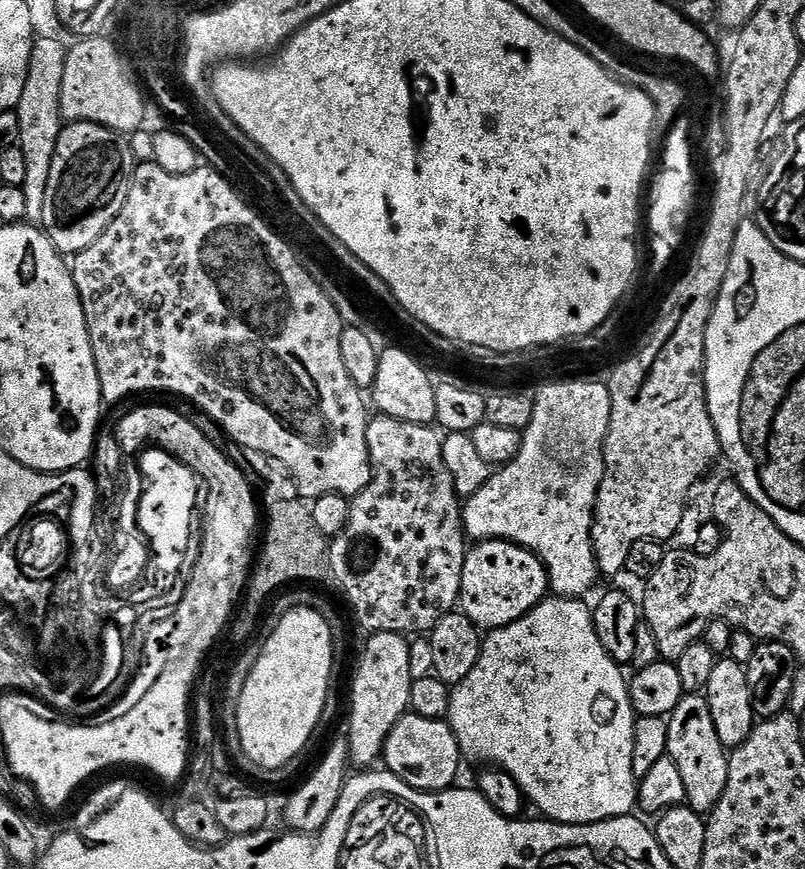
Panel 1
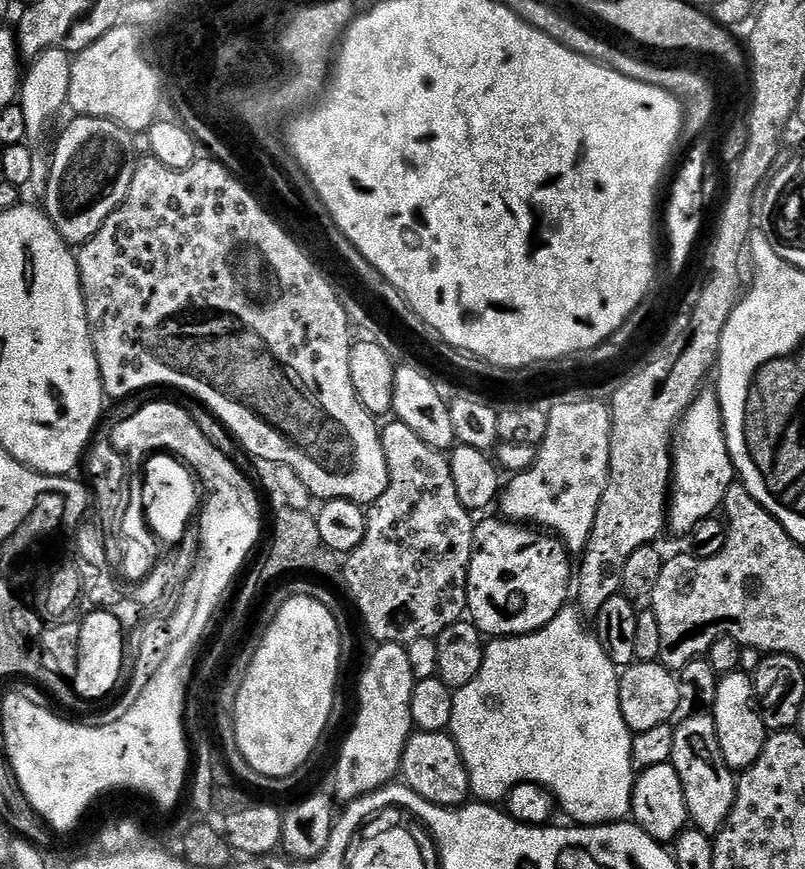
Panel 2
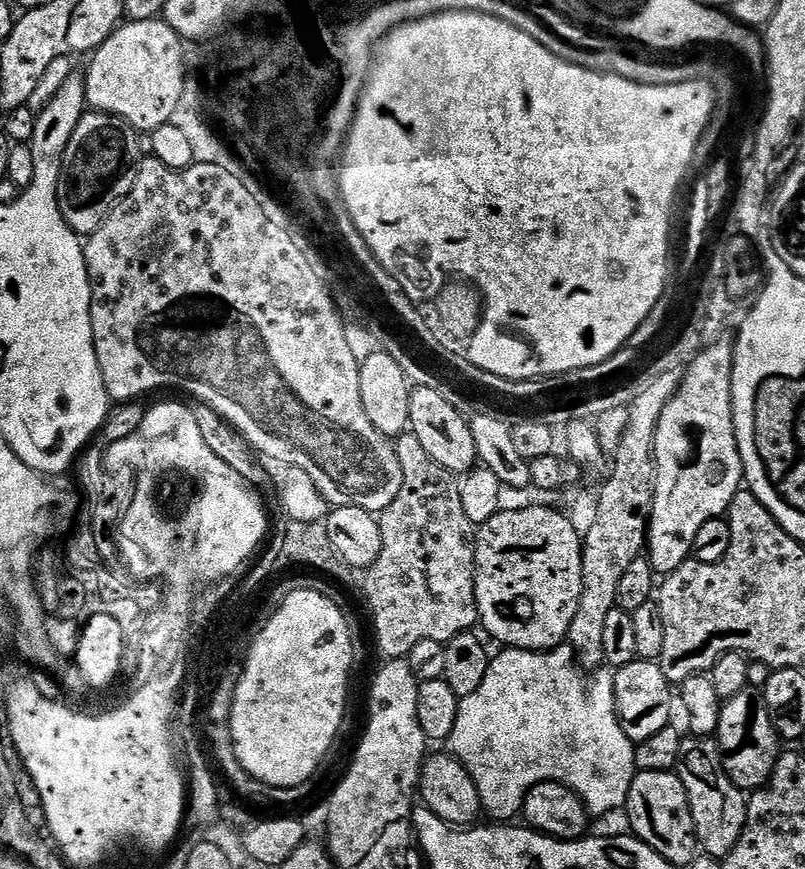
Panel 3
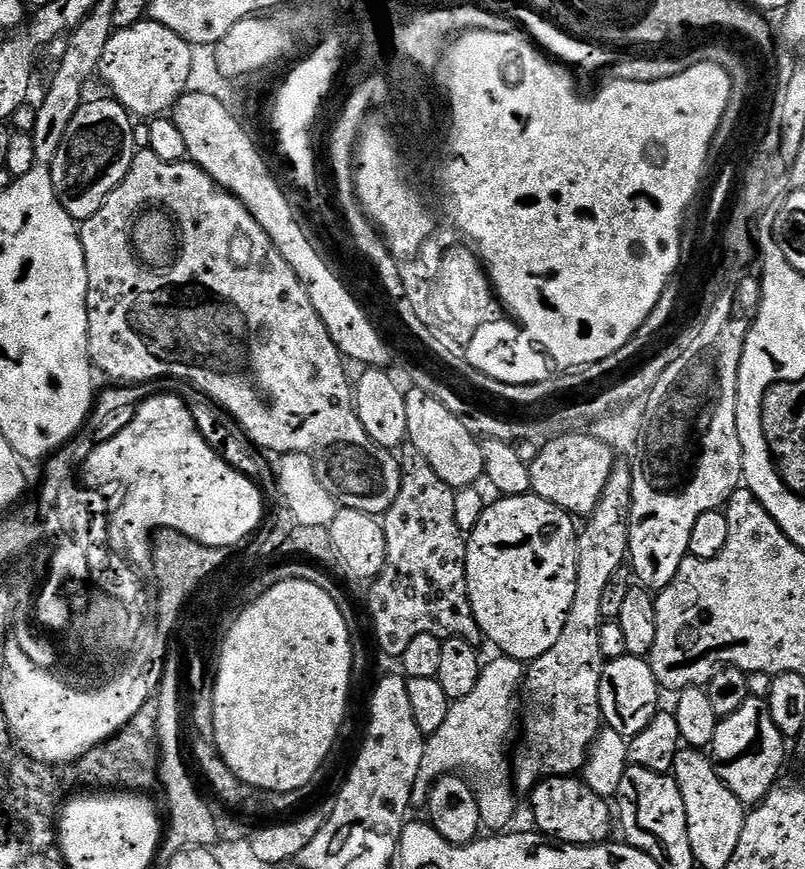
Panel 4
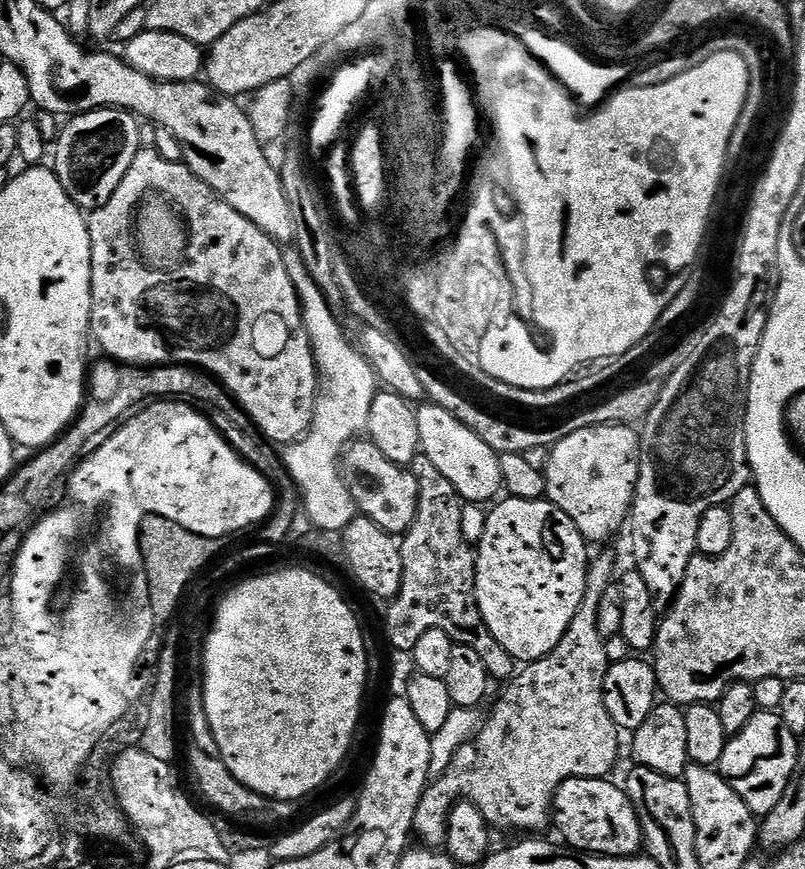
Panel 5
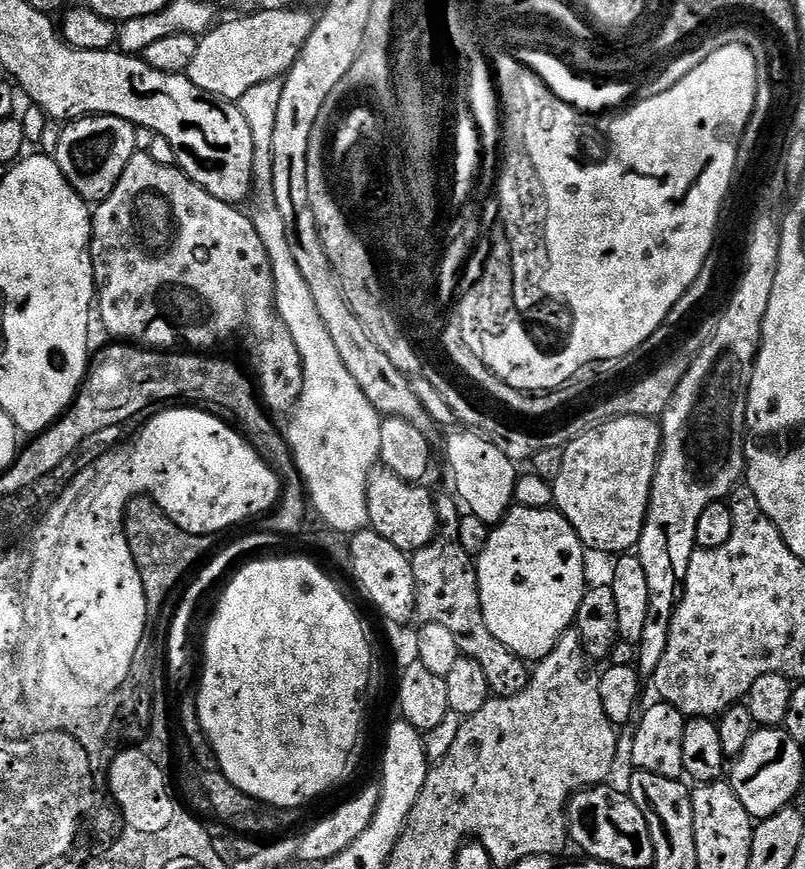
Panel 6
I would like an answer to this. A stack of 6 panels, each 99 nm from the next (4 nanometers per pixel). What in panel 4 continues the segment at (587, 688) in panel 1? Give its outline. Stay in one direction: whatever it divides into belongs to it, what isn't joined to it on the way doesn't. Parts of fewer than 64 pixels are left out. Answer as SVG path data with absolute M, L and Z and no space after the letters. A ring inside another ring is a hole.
M499 659L479 669L474 683L467 689L469 692L457 704L455 701L449 707L446 722L442 722L442 726L438 726L438 730L427 737L420 771L420 780L424 782L435 782L441 776L464 770L460 768L469 768L492 780L493 804L485 803L480 810L483 827L488 830L507 829L507 824L516 816L516 804L508 800L514 788L510 783L510 760L504 757L504 747L508 744L508 735L516 720L516 691L519 688L521 691L526 680L526 668L521 661Z

